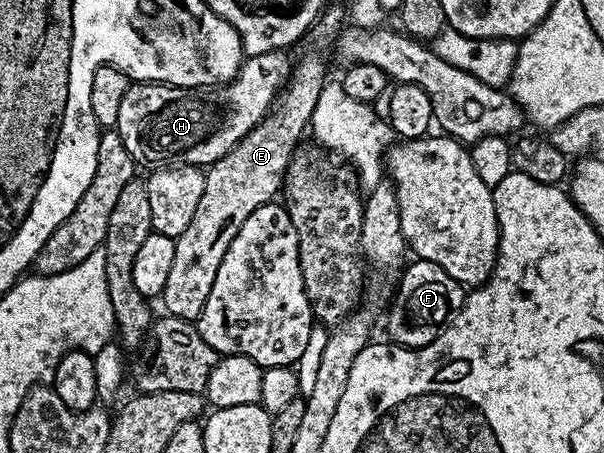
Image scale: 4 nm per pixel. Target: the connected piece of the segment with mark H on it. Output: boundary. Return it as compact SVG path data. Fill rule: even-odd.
M273 50L267 54L261 54L255 58L247 57L243 61L242 66L238 69L238 77L217 87L216 94L218 94L218 106L206 106L206 102L202 98L197 98L197 93L191 92L189 89L180 86L168 86L161 82L138 82L132 84L128 88L128 92L124 92L124 100L120 100L120 116L118 117L118 125L116 127L118 135L122 137L124 148L128 148L128 152L139 163L142 162L158 162L154 164L181 164L184 166L197 166L199 168L209 168L214 165L216 160L220 160L226 153L234 147L249 130L260 124L262 117L270 111L271 106L274 105L283 85L284 80L289 78L292 69L291 59L286 59L287 55L280 50Z

